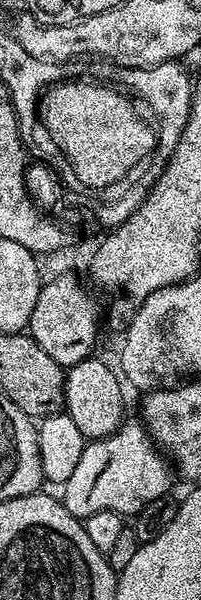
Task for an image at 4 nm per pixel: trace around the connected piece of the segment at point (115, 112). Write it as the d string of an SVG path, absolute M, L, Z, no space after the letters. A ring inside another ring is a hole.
M71 77L55 83L44 93L43 115L47 115L47 127L51 127L51 131L55 131L55 139L67 147L67 155L75 159L75 171L79 171L87 183L111 183L111 179L119 179L119 175L123 175L123 171L127 171L127 167L131 167L131 163L135 163L135 159L139 159L139 155L151 147L151 131L147 131L147 127L143 127L143 119L131 111L134 101L130 99L127 105L115 105L119 90L118 86L112 85L105 97L105 81L94 83L91 79Z

